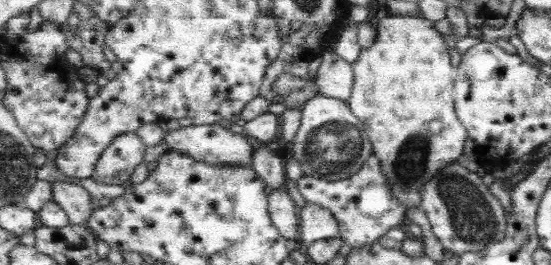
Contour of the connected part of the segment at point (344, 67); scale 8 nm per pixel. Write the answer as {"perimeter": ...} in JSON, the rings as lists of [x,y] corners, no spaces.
{"perimeter":[[[324,49],[320,54],[323,56],[323,62],[315,79],[321,87],[321,93],[349,102],[355,88],[354,65],[336,51],[327,52]]]}

